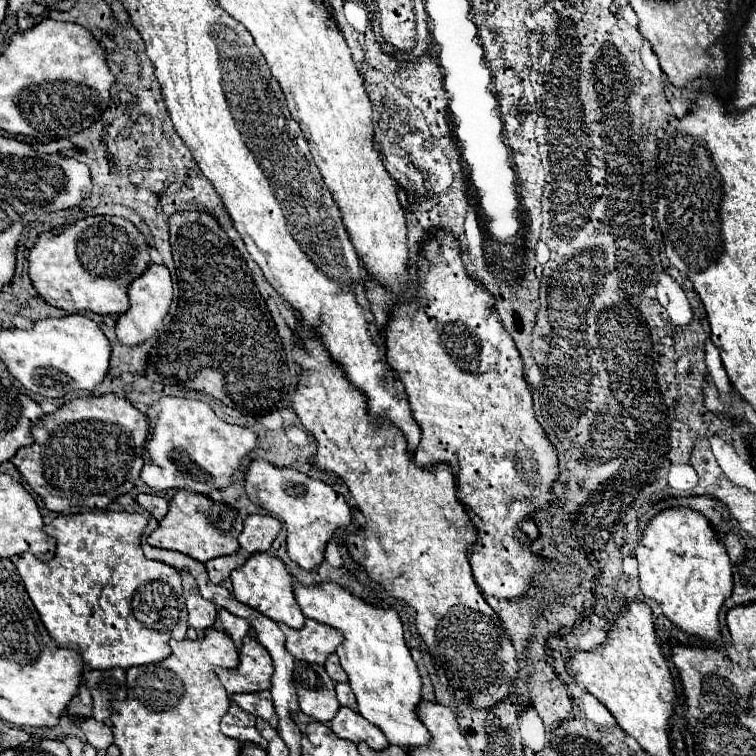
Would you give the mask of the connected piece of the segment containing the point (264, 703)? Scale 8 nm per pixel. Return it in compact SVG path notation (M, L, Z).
M257 691L257 693L235 693L231 695L231 701L235 705L239 705L243 711L255 715L255 717L263 717L265 721L269 721L269 725L277 727L277 713L273 709L273 701L271 701L271 693L269 691Z

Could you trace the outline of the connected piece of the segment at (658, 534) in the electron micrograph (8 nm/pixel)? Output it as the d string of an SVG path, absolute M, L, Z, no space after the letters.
M685 507L661 511L647 523L643 539L635 549L635 557L639 561L643 595L657 601L663 615L673 625L701 641L721 641L719 611L733 589L731 561L701 513Z

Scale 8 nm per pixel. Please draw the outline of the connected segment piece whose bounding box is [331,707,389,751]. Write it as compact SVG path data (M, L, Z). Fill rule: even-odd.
M341 707L337 711L337 715L331 721L331 729L341 739L347 739L347 741L353 741L353 743L365 741L377 751L385 749L389 745L389 741L381 733L381 729L377 729L373 723L369 723L359 713L355 713L347 707Z

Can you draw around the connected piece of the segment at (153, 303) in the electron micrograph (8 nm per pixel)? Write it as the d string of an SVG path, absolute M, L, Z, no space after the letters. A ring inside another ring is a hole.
M151 265L149 271L145 271L139 279L131 283L129 299L131 299L131 309L117 319L115 333L117 339L125 345L139 345L157 333L159 325L165 321L169 313L169 305L173 301L173 281L169 269L165 265Z

